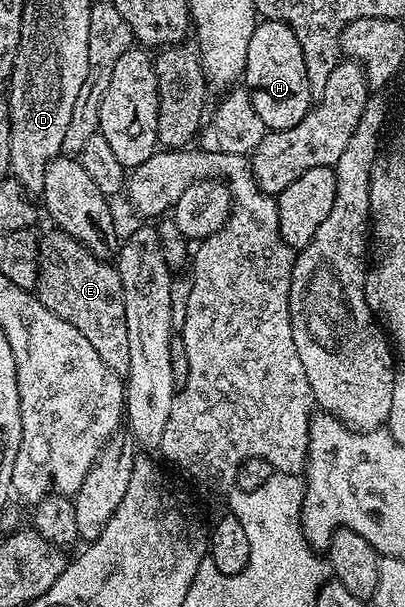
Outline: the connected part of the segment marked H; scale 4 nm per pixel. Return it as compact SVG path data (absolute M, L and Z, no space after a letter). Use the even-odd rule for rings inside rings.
M261 21L254 28L254 36L250 36L250 49L246 51L246 68L243 85L248 89L250 100L254 100L254 109L262 116L262 124L269 130L285 130L294 128L302 116L306 116L314 99L310 92L310 84L306 80L306 60L302 60L302 44L298 44L298 36L284 22Z

